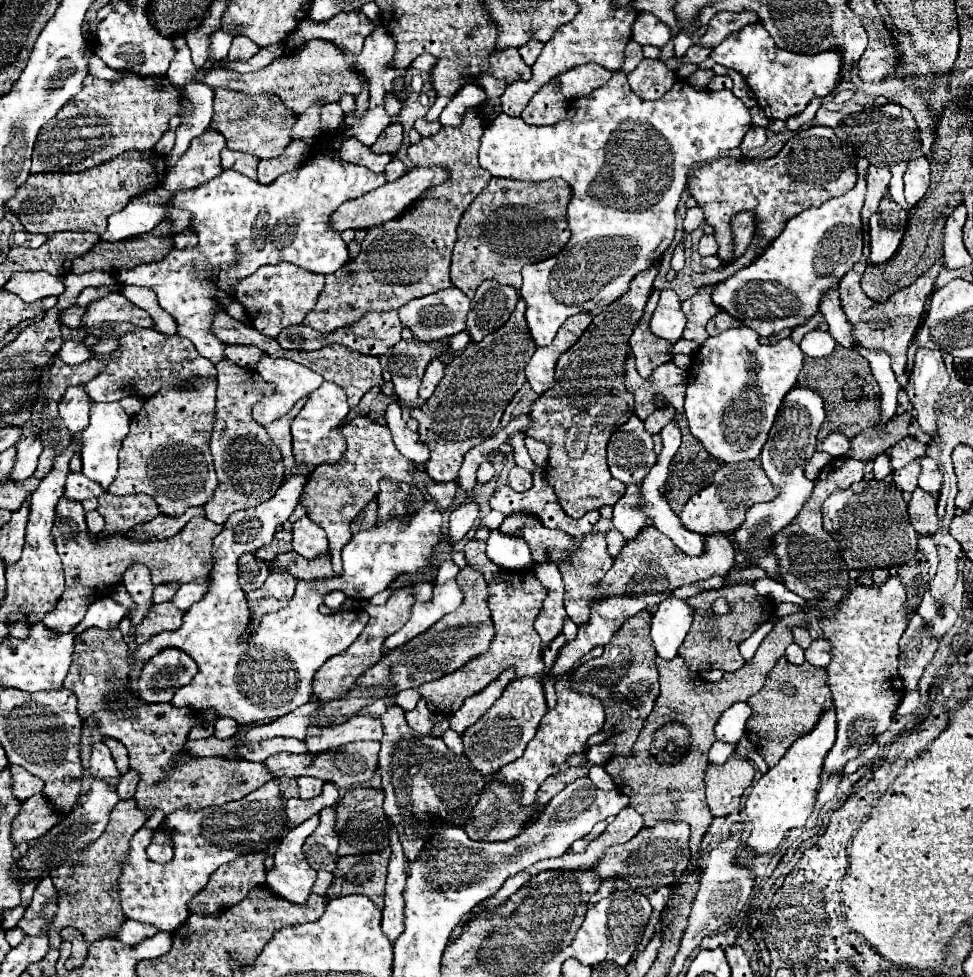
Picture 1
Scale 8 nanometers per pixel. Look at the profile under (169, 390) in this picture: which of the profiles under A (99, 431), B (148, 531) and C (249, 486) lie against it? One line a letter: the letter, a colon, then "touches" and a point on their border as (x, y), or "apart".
A: touches (118, 454)
B: touches (183, 512)
C: touches (209, 442)

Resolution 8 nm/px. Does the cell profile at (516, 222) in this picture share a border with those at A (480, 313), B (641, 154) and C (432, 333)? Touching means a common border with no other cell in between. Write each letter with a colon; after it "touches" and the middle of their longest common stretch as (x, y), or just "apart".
A: touches (497, 281)
B: touches (565, 212)
C: touches (462, 291)

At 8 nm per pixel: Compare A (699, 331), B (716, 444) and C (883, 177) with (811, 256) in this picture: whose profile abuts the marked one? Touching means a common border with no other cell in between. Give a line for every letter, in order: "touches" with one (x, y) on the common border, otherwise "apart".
A: touches (713, 300)
B: touches (751, 329)
C: touches (863, 202)

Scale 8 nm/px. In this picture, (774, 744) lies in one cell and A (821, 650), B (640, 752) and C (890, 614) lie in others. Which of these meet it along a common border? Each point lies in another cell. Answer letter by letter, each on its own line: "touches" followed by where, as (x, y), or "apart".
A: touches (815, 665)
B: touches (765, 679)
C: touches (829, 686)

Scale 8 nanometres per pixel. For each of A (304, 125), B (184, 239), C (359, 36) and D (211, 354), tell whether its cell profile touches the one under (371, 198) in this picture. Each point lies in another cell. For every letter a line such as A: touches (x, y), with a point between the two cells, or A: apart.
A: apart
B: apart
C: apart
D: touches (345, 202)

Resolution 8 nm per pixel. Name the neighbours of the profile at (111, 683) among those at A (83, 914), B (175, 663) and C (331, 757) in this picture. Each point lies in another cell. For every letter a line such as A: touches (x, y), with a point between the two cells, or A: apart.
A: touches (138, 809)
B: touches (151, 703)
C: touches (268, 770)

